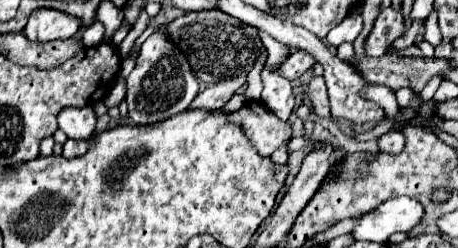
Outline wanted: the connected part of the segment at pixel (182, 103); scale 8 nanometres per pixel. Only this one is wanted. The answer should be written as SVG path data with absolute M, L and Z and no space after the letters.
M153 32L141 46L137 56L135 70L127 78L127 96L125 102L129 106L129 116L137 126L157 124L179 112L187 110L193 98L197 96L199 84L185 60L183 54L163 36L163 32Z

